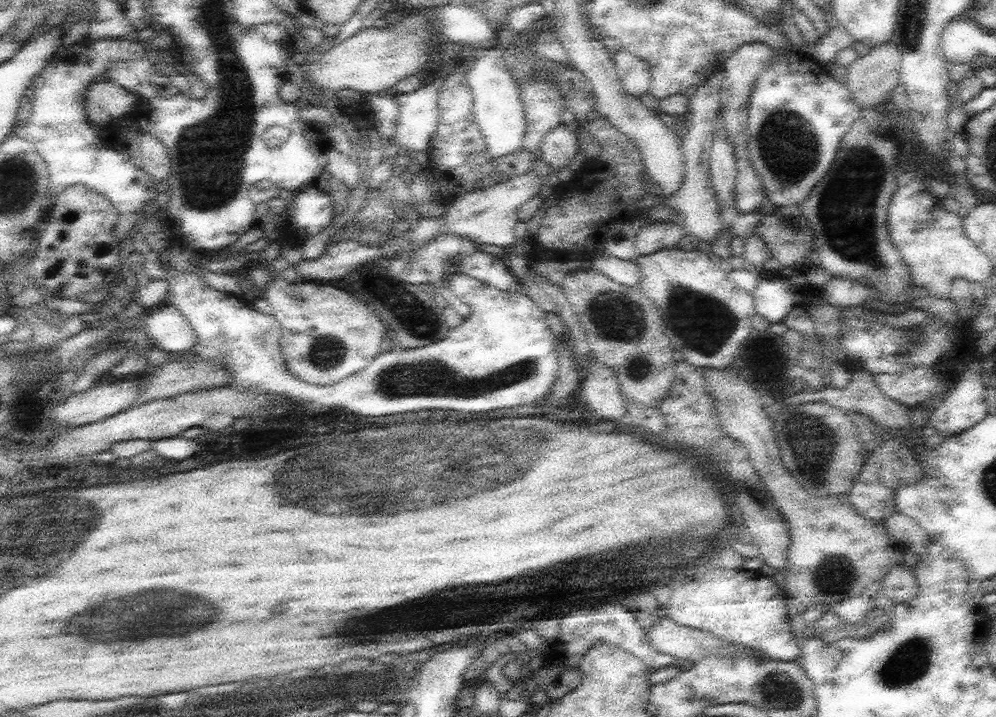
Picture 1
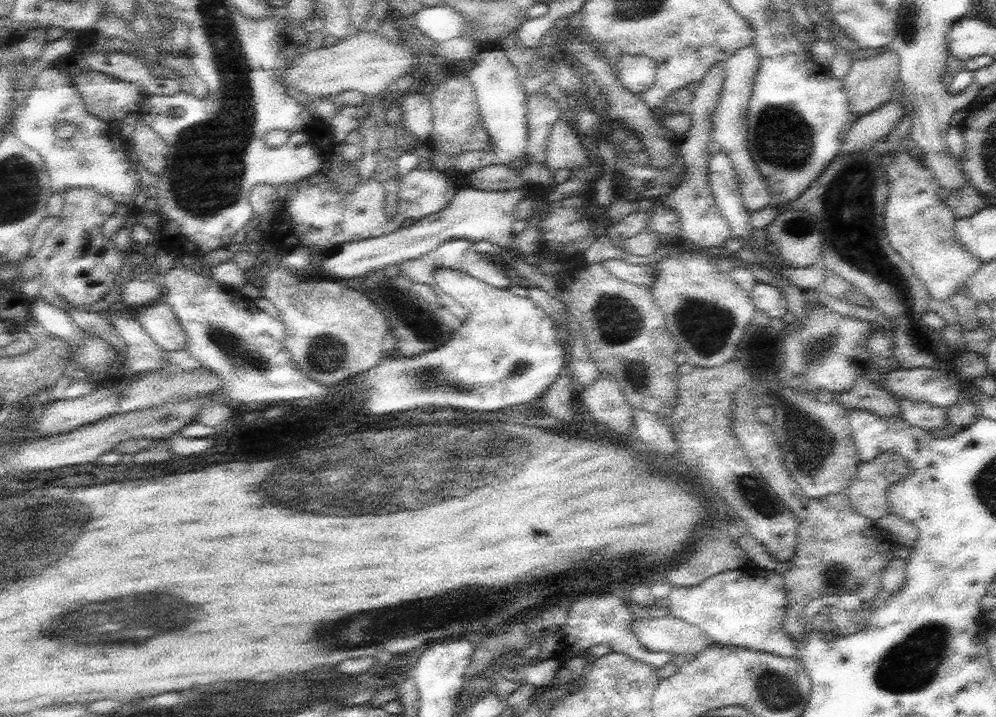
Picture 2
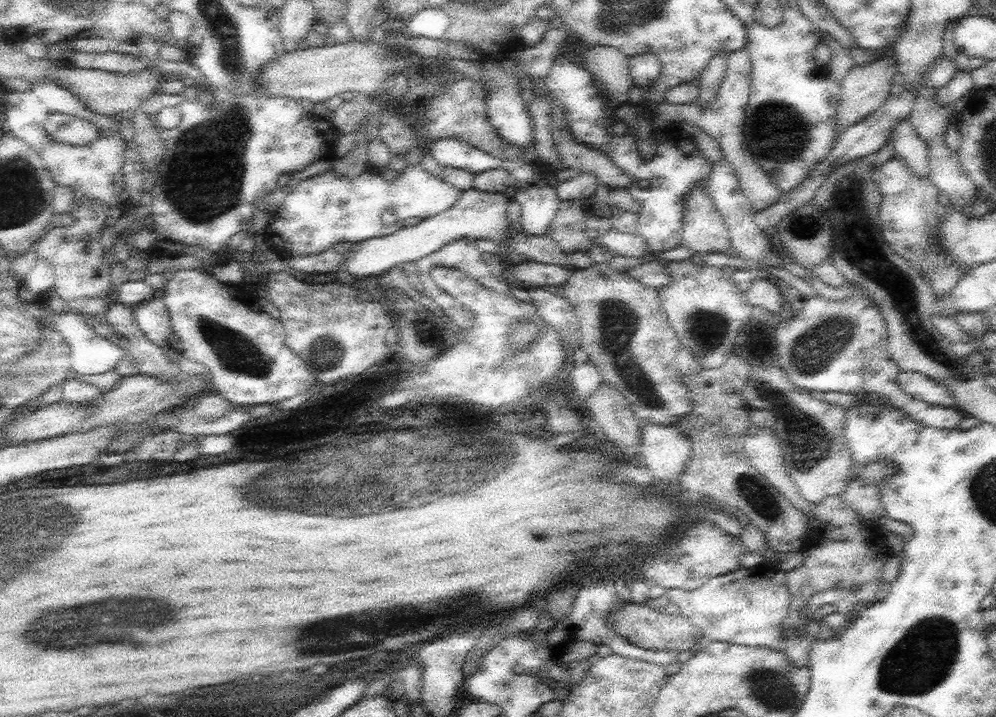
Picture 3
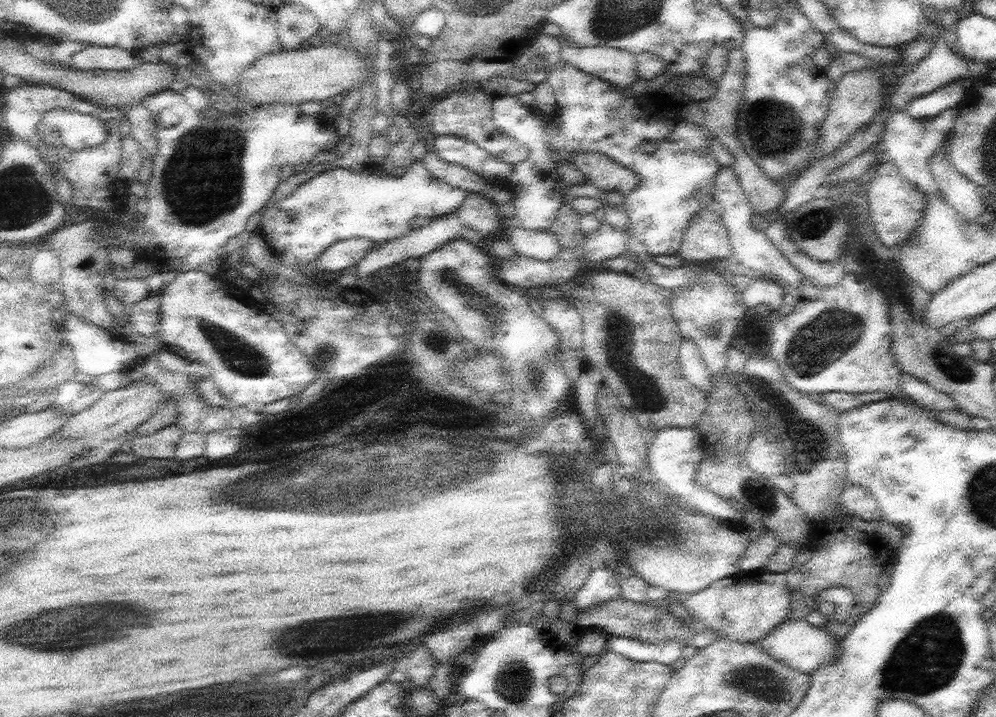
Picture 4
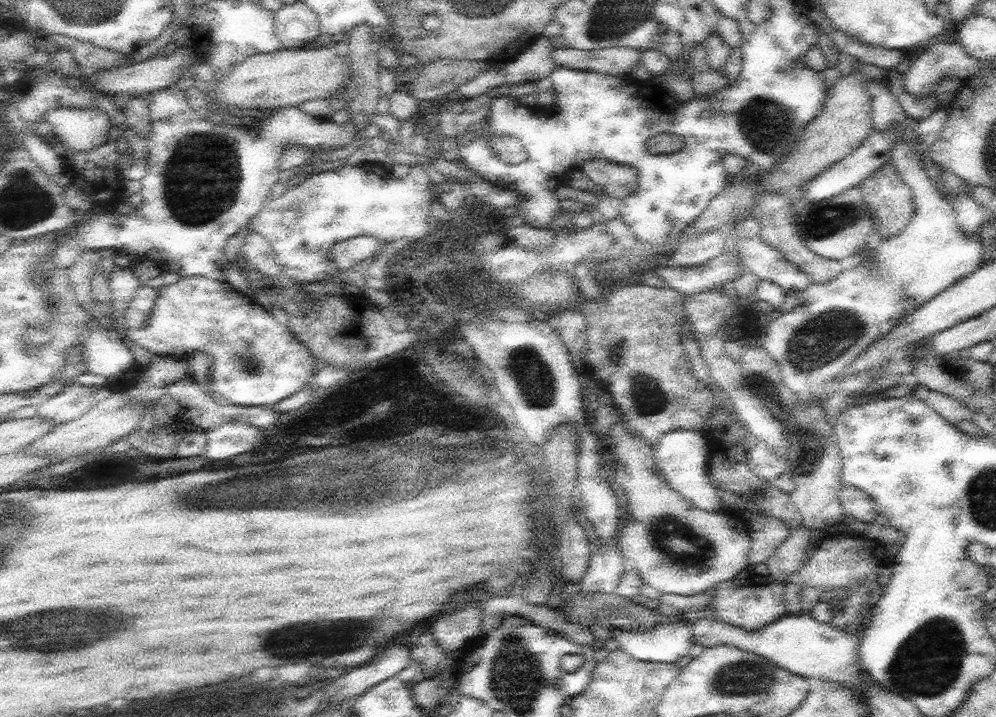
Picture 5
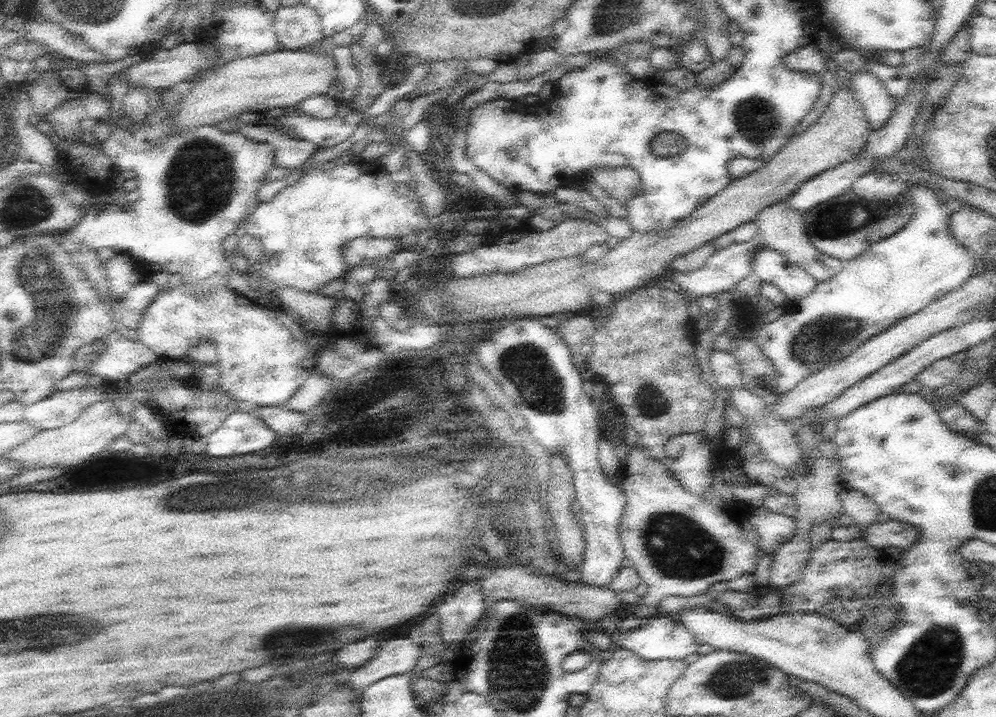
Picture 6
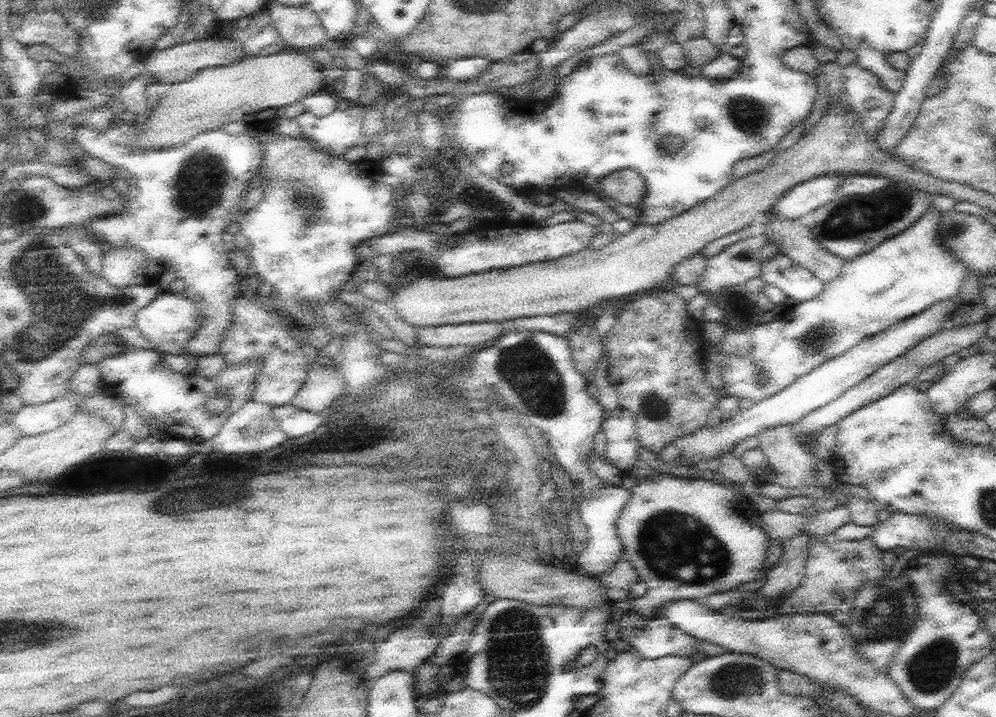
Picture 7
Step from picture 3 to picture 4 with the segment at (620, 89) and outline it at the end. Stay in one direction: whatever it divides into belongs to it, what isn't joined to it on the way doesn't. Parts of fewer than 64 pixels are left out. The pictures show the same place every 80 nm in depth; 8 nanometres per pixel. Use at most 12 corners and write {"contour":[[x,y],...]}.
{"contour":[[565,41],[560,58],[616,88],[639,79],[637,56]]}

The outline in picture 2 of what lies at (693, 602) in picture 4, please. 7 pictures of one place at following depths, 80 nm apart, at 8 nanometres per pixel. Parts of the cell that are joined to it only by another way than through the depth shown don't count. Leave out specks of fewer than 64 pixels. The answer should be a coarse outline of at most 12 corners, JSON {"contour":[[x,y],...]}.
{"contour":[[744,564],[675,587],[715,643],[799,655],[785,580]]}

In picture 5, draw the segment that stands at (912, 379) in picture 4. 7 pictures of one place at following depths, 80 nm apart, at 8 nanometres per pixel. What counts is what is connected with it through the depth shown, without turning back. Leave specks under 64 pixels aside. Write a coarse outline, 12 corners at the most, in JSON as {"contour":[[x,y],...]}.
{"contour":[[918,383],[912,394],[954,426],[973,420],[960,400]]}

